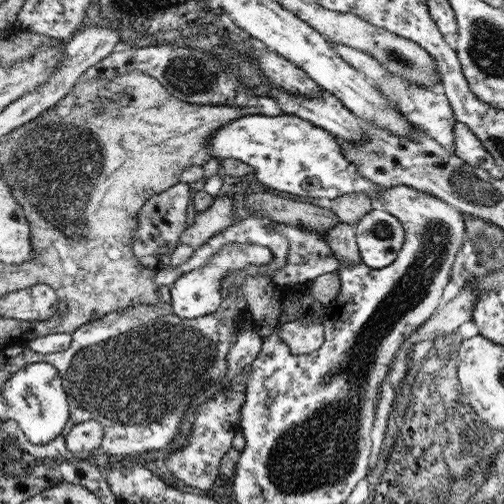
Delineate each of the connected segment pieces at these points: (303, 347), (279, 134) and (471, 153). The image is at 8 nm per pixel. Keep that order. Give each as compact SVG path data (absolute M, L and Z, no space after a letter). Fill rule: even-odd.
M289 321L277 327L278 338L288 345L294 355L308 355L319 350L325 341L323 324Z
M283 113L277 116L244 114L219 128L207 142L207 147L215 158L235 158L252 166L256 178L266 186L303 198L328 198L332 200L345 194L361 192L368 198L378 199L379 192L383 192L384 189L360 174L359 168L345 157L341 144L338 144L331 133L308 120L291 114Z
M456 121L453 124L455 155L470 166L481 168L495 179L502 179L502 169L496 164L493 156L484 148L481 140L464 124Z

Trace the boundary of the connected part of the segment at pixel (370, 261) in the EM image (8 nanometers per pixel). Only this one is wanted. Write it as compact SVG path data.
M372 209L356 223L355 239L362 262L373 269L392 264L405 241L405 230L393 214Z

